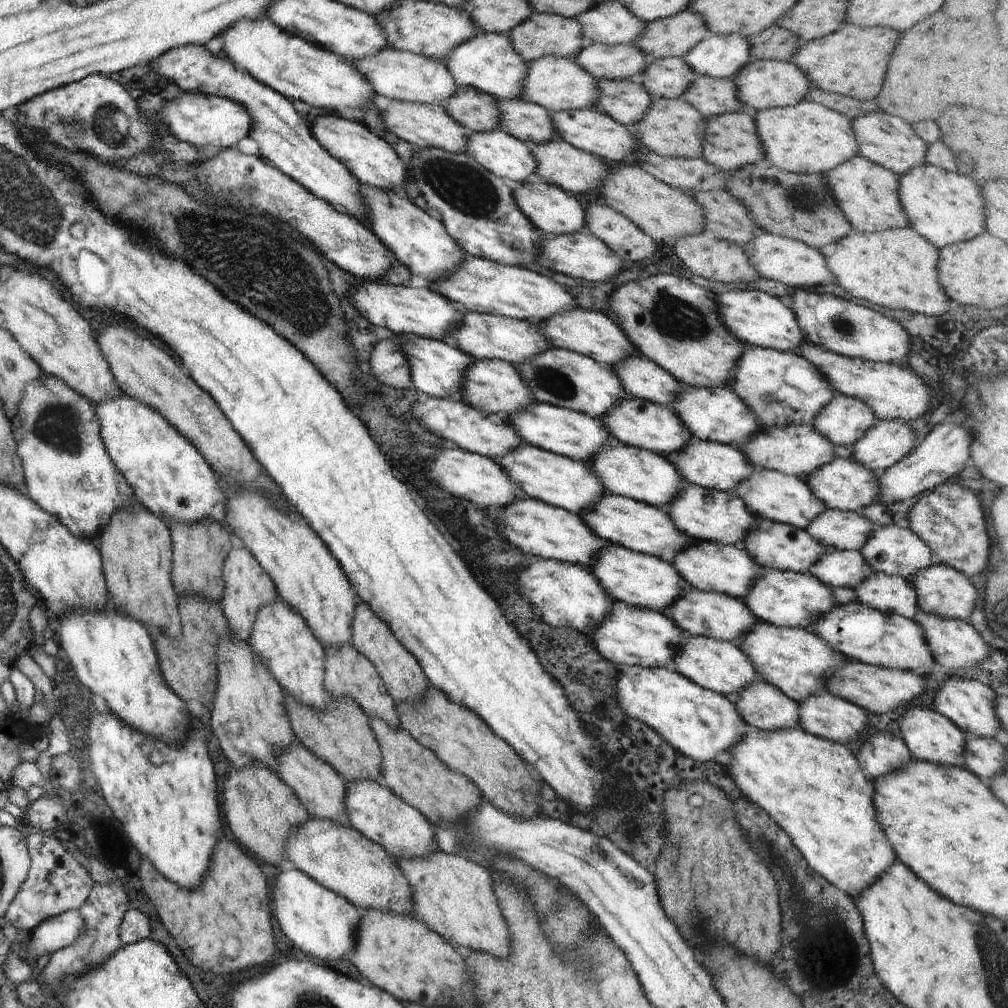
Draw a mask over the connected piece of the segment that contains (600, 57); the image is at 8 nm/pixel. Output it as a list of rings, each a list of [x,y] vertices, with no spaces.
[[[587,43],[572,60],[598,80],[630,80],[642,74],[650,62],[650,58],[633,44],[606,46],[600,43]]]

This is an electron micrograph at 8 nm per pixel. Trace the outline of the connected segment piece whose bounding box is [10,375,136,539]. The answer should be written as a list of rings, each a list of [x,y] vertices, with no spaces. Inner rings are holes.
[[[52,375],[47,376],[40,384],[25,388],[25,398],[21,408],[12,419],[13,436],[17,441],[17,453],[24,465],[27,496],[47,513],[57,518],[75,536],[86,539],[97,539],[100,532],[118,511],[134,504],[133,487],[118,470],[114,460],[110,460],[104,437],[101,435],[101,424],[90,402],[74,392],[63,380]]]

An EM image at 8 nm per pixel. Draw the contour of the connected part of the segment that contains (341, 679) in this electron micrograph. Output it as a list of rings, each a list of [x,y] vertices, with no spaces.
[[[353,645],[324,647],[324,650],[324,688],[330,693],[332,700],[340,697],[352,697],[368,717],[376,716],[376,718],[384,720],[386,724],[394,726],[394,730],[401,728],[396,708],[394,708],[396,703],[390,697],[372,662],[358,652]]]

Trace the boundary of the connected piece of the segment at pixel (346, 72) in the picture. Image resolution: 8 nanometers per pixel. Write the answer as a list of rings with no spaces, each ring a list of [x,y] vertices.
[[[268,18],[240,20],[220,36],[224,40],[227,60],[258,82],[288,99],[301,100],[311,107],[326,109],[328,114],[340,114],[344,107],[360,109],[376,97],[370,80],[354,68],[354,64],[328,52],[301,37],[289,35]]]

